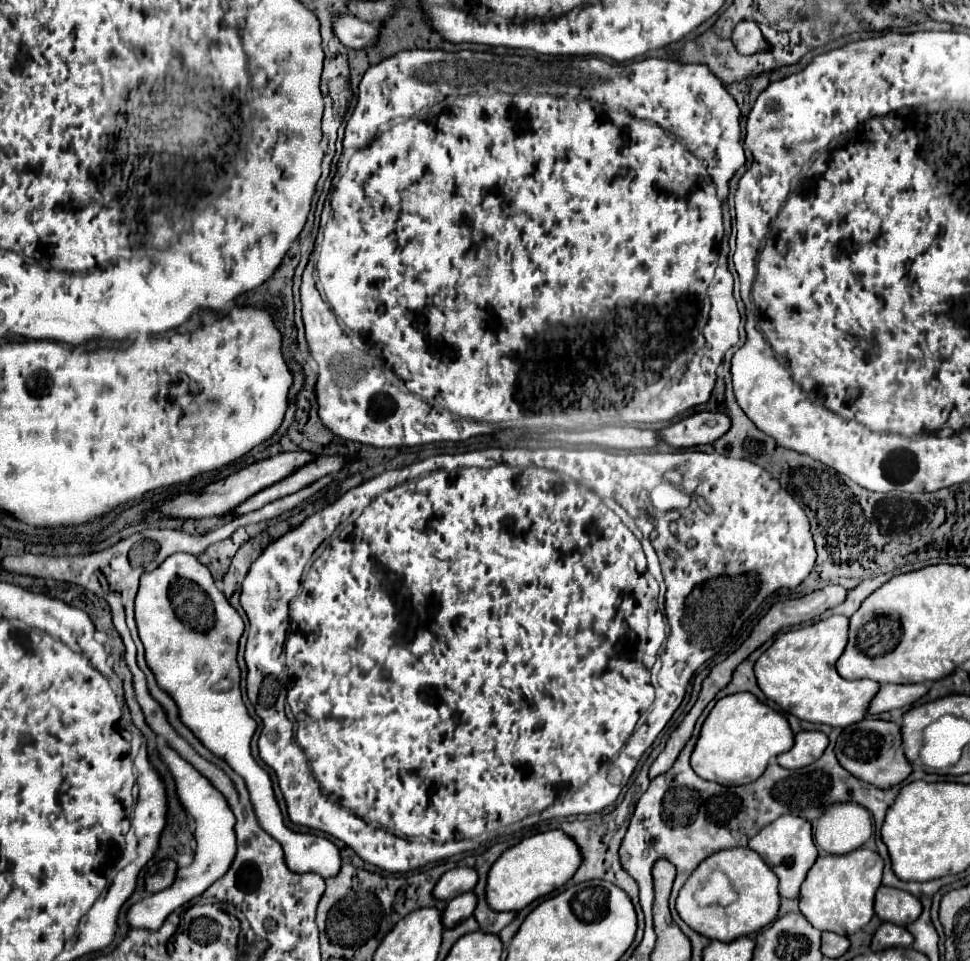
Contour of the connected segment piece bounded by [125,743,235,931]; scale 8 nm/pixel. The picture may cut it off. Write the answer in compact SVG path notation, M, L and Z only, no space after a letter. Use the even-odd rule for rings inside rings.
M159 743L157 753L159 753L159 759L171 771L171 777L175 781L175 793L177 793L181 807L195 819L197 849L195 849L193 863L179 869L179 873L175 875L175 881L173 881L173 885L169 885L169 889L147 895L127 909L125 917L127 917L129 929L157 931L163 925L163 921L177 907L189 903L193 897L199 897L203 893L203 889L213 885L229 869L229 865L235 857L235 817L233 817L225 797L193 765L189 765L185 759L181 759L179 753L173 751L171 747L167 747L165 743Z

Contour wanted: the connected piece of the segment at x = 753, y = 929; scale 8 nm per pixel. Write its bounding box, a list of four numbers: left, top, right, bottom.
[677,847,779,941]

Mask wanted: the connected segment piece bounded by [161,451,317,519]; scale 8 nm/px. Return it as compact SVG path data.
M293 451L293 453L279 453L275 457L269 457L265 461L257 461L245 469L241 469L239 473L221 479L217 483L211 483L209 487L197 491L197 493L183 493L183 495L175 495L171 499L167 499L161 505L161 513L163 515L173 515L173 517L191 517L191 519L201 519L201 517L215 517L215 515L227 515L229 511L233 511L237 505L241 505L245 499L249 499L251 495L271 487L273 483L279 483L283 477L289 477L291 473L295 473L295 469L301 469L303 465L307 465L307 461L317 459L317 455L309 453L309 451Z

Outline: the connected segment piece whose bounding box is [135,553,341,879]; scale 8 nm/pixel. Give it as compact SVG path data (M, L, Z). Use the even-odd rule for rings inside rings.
M187 553L167 557L163 565L141 577L135 601L135 621L145 645L145 661L155 673L157 685L179 705L179 719L183 725L187 725L211 753L223 757L223 761L243 777L255 817L259 825L281 843L287 867L293 873L317 873L323 879L335 877L341 869L339 849L325 837L297 835L285 827L271 777L251 755L249 743L257 723L243 703L239 691L241 671L237 667L237 645L243 635L243 621L215 587L209 569ZM225 677L231 679L229 691L211 689Z

